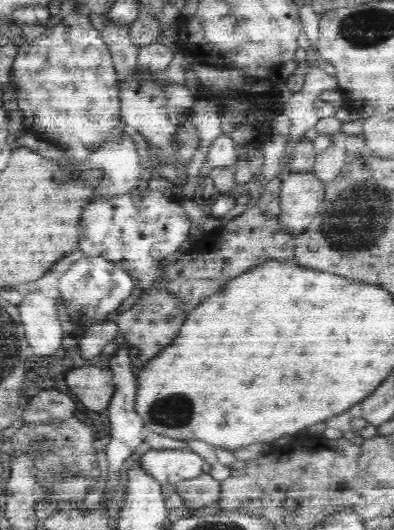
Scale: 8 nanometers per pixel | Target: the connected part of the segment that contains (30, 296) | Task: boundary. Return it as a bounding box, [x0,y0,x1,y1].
[18,288,67,357]

